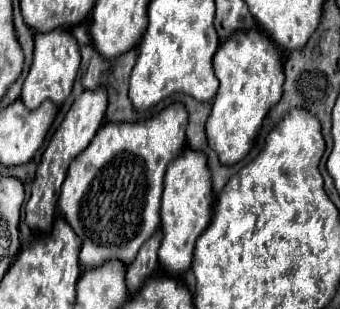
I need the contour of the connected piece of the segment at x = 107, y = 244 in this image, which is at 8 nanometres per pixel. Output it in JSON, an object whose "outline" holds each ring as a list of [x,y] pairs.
{"outline":[[[181,103],[165,107],[153,119],[141,123],[105,123],[95,133],[89,147],[73,161],[67,179],[61,187],[57,207],[67,223],[73,227],[81,243],[79,261],[83,267],[99,267],[111,259],[129,265],[139,247],[159,229],[159,199],[163,191],[163,175],[169,161],[179,155],[185,147],[187,111]]]}

